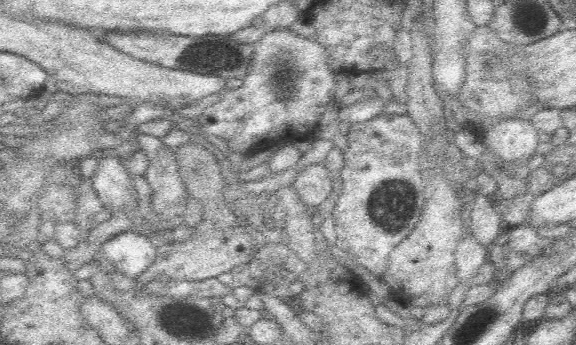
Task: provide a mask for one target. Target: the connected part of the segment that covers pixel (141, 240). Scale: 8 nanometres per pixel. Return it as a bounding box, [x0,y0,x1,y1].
[100,231,158,279]

